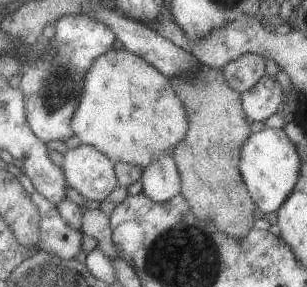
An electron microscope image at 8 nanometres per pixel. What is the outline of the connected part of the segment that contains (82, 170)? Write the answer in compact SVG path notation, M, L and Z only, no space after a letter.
M78 145L63 154L62 174L70 188L85 200L102 202L117 185L111 161L90 145Z

